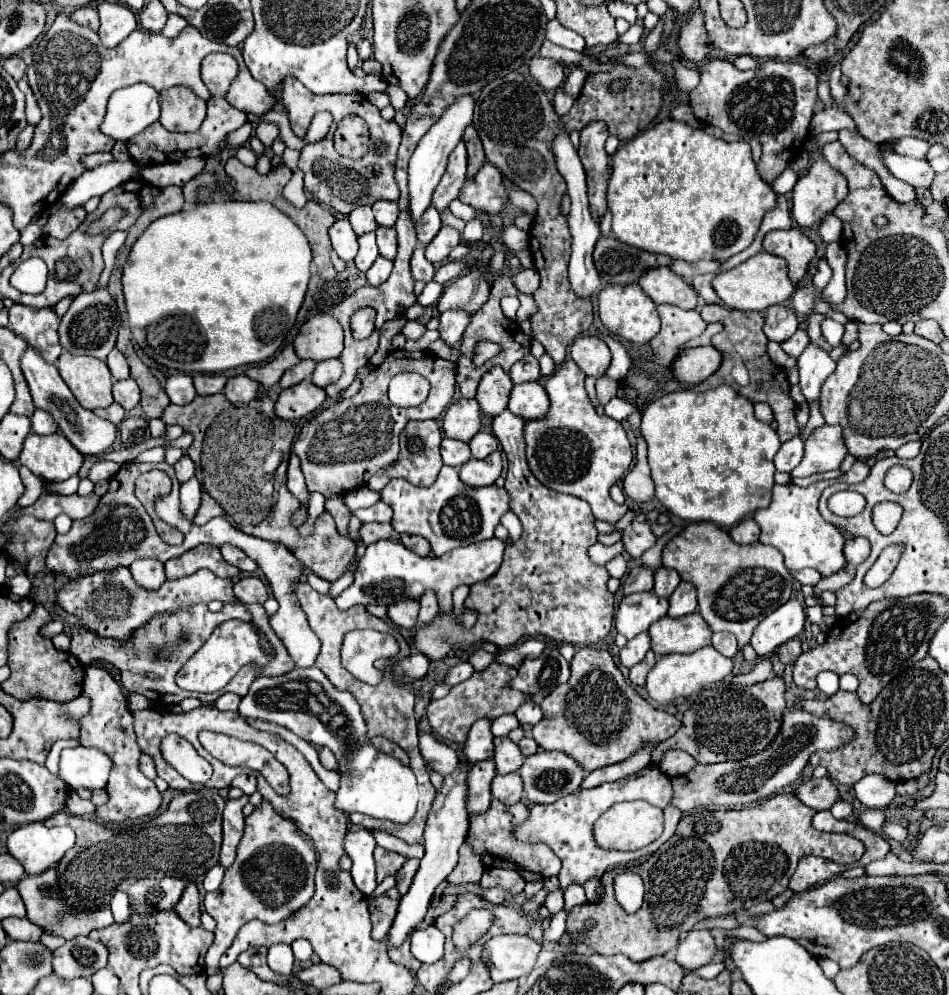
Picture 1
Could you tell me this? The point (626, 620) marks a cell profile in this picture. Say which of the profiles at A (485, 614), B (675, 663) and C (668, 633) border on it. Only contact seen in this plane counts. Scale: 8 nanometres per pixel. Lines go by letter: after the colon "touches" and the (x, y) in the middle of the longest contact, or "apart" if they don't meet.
A: touches (613, 617)
B: apart
C: touches (655, 621)

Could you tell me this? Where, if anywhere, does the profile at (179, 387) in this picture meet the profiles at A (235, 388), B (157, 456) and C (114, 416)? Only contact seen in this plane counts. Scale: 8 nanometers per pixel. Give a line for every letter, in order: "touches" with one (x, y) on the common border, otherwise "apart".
A: apart
B: apart
C: apart

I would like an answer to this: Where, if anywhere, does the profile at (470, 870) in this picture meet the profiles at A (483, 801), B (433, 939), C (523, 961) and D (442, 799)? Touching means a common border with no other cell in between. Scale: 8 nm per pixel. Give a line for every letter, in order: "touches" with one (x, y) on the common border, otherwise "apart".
A: apart
B: apart
C: apart
D: touches (457, 860)

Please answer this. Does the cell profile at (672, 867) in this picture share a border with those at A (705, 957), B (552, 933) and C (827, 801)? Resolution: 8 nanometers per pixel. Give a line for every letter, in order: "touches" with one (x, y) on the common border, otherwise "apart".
A: touches (681, 936)
B: touches (565, 927)
C: touches (803, 803)

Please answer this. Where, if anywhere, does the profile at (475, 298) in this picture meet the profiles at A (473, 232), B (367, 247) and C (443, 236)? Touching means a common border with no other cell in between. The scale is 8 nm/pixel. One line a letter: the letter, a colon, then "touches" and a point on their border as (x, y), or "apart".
A: apart
B: apart
C: apart

